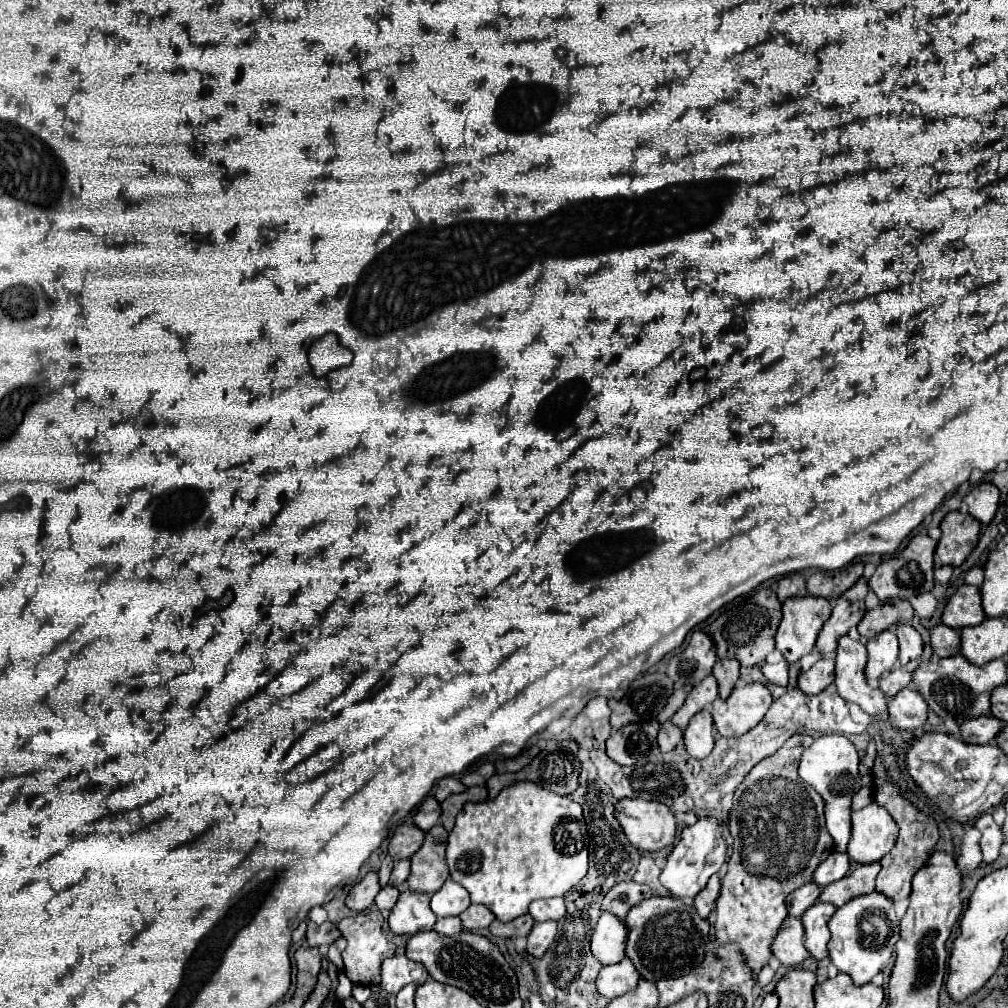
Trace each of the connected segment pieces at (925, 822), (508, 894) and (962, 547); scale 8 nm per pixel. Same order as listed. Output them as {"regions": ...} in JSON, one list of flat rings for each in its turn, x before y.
{"regions":[[[875,779,873,781,873,797,881,807,885,807,891,813,891,817,899,825,899,837,895,841,895,847,881,859,881,873,877,877,877,891,889,895,893,901,903,901,911,893,911,877,915,875,915,871,921,865,925,865,931,849,935,847,935,843,939,839,937,825,929,815,919,813,909,801,905,801,899,795,897,785,893,785,893,781,889,781,889,779]],[[515,783,505,787,491,801,467,803,461,809,457,823,449,833,447,865,451,879,469,891,473,903,487,905,501,921,513,921,527,913,531,901,563,897,585,877,587,845,589,835,579,803,575,803,571,797,555,795,533,783]],[[951,511,941,521,941,539,935,549,935,567,961,565,977,545,981,523,969,513]]]}

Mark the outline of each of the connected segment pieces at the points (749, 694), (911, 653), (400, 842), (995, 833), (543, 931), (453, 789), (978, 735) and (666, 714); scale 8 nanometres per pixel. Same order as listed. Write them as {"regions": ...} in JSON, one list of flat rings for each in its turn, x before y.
{"regions":[[[761,683,735,687,729,699,713,701,711,715,715,721,715,729,723,737,741,737,761,721,771,703,771,693]],[[909,623,893,625,891,631,899,639,899,661,901,663,909,663,909,661,913,661,913,659,917,659,921,655,921,651,923,651,921,635]],[[403,823,395,829,391,841,389,841,389,855,397,859,409,859,425,841,425,831,421,831,413,823]],[[989,813,975,819,975,827,981,831,981,851,983,851,983,863,993,863,999,855,999,847,1005,841,1001,827,993,821]],[[557,921,535,923,535,927,531,929,529,939,527,939,527,951,531,953,529,965,537,963,537,957,541,957,549,949,549,945,555,941,555,935,557,935]],[[445,777,445,779,439,781,439,789,437,789,435,797,437,797,437,801,445,801,449,795,461,793,463,789,465,789,465,787,461,785,459,779,455,779,455,777]],[[977,717,977,719,971,719,971,721,963,721,959,725,959,735,965,743,975,743,975,745,981,745,981,743,991,743,993,737,997,737,997,733,1001,731,1001,721,997,721,995,717]],[[679,687,679,689,675,689,673,691,673,695,669,697,669,701,665,703,665,707,663,707,663,711,657,715,657,721,659,723,665,723,665,721,669,721,671,719,671,715,685,703,685,699,687,699,687,695,689,695,689,689,685,687]]]}

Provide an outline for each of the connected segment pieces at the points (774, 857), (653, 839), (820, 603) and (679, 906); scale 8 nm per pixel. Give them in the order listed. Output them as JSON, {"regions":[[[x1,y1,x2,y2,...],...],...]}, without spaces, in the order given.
{"regions":[[[797,733,789,737,773,755,759,761,741,781,733,793,733,809,729,815,729,833,731,833,731,857,729,871,723,879,721,895,717,899,717,917,715,917,715,941,713,945,723,947,727,943,737,943,745,965,757,975,773,957,771,945,777,937,781,923,787,917,785,899,797,887,813,879,813,871,819,863,829,857,833,851,833,837,825,829,823,801,821,795,797,775,797,761,801,753,813,743,807,733]],[[621,799,617,819,627,839,641,851,659,851,675,843,675,815,659,801]],[[791,597,783,603,783,617,775,633,775,643,787,663,795,663,813,651,817,635,829,615,831,605,823,597]],[[651,895,629,911,625,925,629,929,625,953,641,977,649,981,661,981,661,977,681,977,685,973,691,973,703,963,705,953,709,951,711,923,699,917,695,907,689,907,673,897]]]}

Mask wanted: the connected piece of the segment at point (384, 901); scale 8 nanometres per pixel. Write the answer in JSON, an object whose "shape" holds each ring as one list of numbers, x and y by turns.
{"shape":[[383,887,381,891,379,891,379,895,375,897,375,905,381,909,381,911,389,911,389,909,393,909,395,907,395,903,397,903,397,897,399,897,399,891,395,889,395,887]]}

